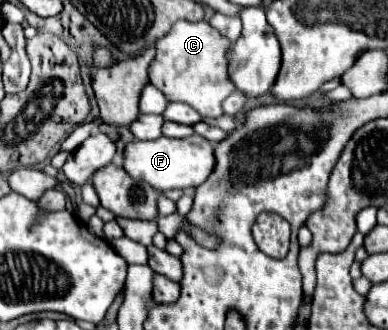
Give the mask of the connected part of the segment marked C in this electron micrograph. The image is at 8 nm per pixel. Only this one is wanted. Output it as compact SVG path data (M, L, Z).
M175 22L171 32L157 42L157 56L149 66L149 82L159 88L169 102L193 106L203 118L219 118L221 102L235 90L227 76L227 50L231 42L207 22Z

